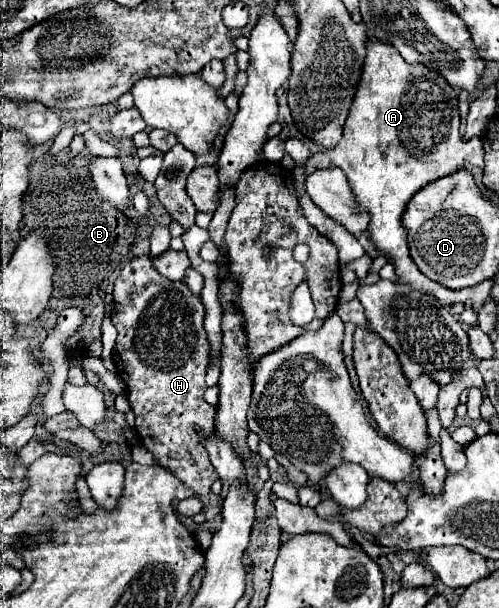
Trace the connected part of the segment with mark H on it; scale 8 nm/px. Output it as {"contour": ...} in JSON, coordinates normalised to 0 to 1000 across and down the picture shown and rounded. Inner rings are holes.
{"contour":[[[275,421],[267,424],[259,434],[246,438],[238,457],[230,461],[230,474],[226,474],[226,497],[238,503],[234,507],[234,516],[222,520],[222,530],[226,536],[234,539],[234,563],[230,563],[230,572],[226,572],[226,592],[234,599],[234,615],[238,622],[251,628],[251,638],[255,638],[255,658],[263,664],[263,674],[271,678],[271,714],[279,720],[279,727],[311,750],[315,763],[335,770],[343,780],[351,780],[355,786],[363,786],[393,814],[415,816],[423,809],[423,796],[439,786],[431,770],[423,770],[423,757],[415,750],[415,737],[407,737],[407,727],[399,724],[395,717],[395,704],[411,707],[411,711],[423,711],[431,704],[431,668],[419,668],[411,658],[407,658],[407,648],[411,648],[411,615],[415,615],[415,602],[419,602],[419,563],[415,563],[415,549],[411,549],[411,539],[407,539],[407,523],[411,523],[411,507],[407,507],[407,497],[399,487],[391,487],[379,470],[367,464],[367,461],[335,461],[331,454],[323,454],[307,438],[303,438],[303,424],[299,421]]]}

